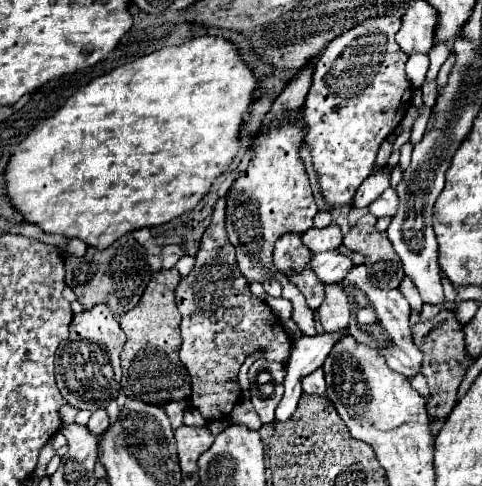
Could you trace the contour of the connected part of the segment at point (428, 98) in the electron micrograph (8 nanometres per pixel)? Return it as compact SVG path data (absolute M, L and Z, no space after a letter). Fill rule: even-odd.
M436 81L422 85L422 107L430 109L436 101Z

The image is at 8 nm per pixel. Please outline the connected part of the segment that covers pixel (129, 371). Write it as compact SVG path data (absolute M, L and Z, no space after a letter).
M162 269L152 275L138 307L120 315L118 321L126 333L126 345L122 349L122 389L130 399L144 403L180 401L190 397L190 375L178 359L180 351L180 313L174 301L174 289L180 281L176 269Z

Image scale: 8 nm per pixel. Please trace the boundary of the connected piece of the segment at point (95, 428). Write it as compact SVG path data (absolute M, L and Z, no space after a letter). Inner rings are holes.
M98 409L98 411L92 413L92 417L90 417L90 421L88 421L86 427L88 427L92 433L100 435L104 429L108 429L108 425L110 425L110 417L108 417L108 413L106 413L104 409Z

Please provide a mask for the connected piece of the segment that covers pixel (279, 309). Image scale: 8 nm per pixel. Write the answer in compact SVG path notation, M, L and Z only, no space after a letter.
M266 297L266 303L270 305L270 309L274 311L274 315L284 323L284 321L288 321L290 319L290 315L292 315L292 303L290 301L286 301L286 299L274 299L274 297Z

